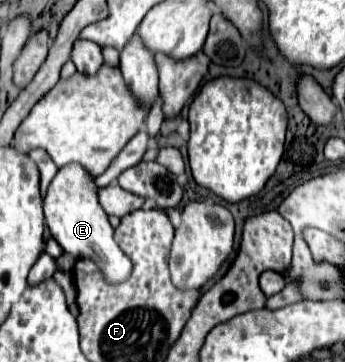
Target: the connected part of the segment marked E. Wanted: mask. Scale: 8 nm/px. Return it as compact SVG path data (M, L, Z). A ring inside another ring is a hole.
M69 163L57 171L53 177L45 199L43 199L43 209L45 209L45 223L51 231L51 235L57 239L57 243L71 253L73 257L89 257L97 261L99 269L103 269L105 277L113 283L125 281L131 273L131 261L125 259L121 253L119 245L113 241L113 227L107 219L107 213L103 211L99 197L97 197L97 185L91 173L81 169L77 163Z

